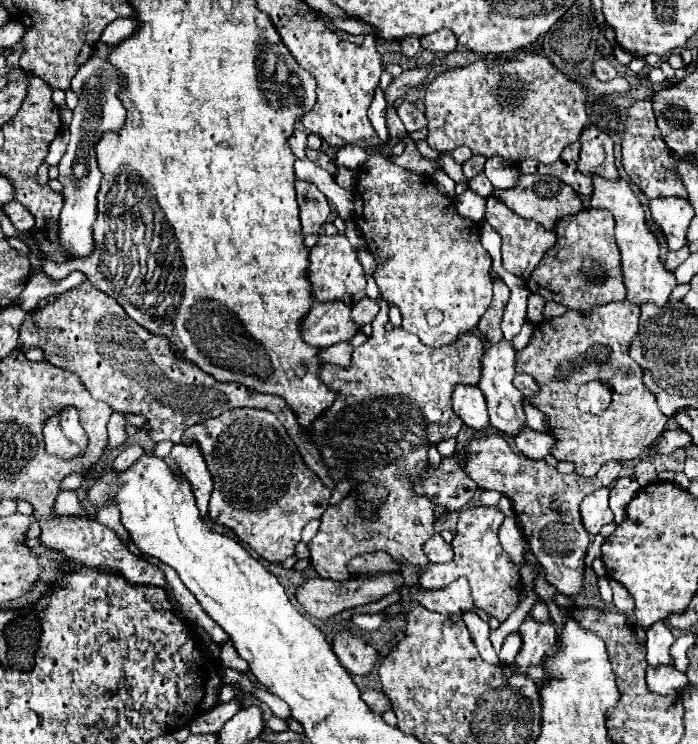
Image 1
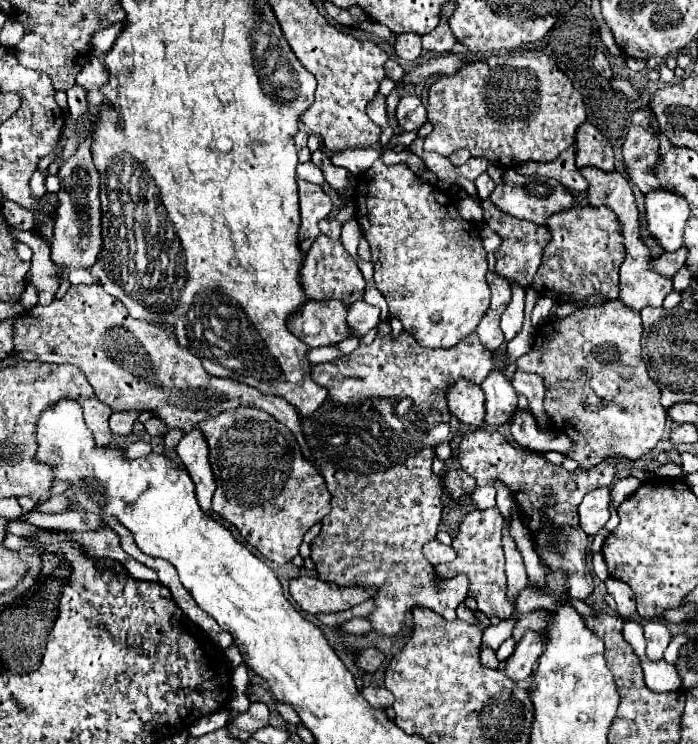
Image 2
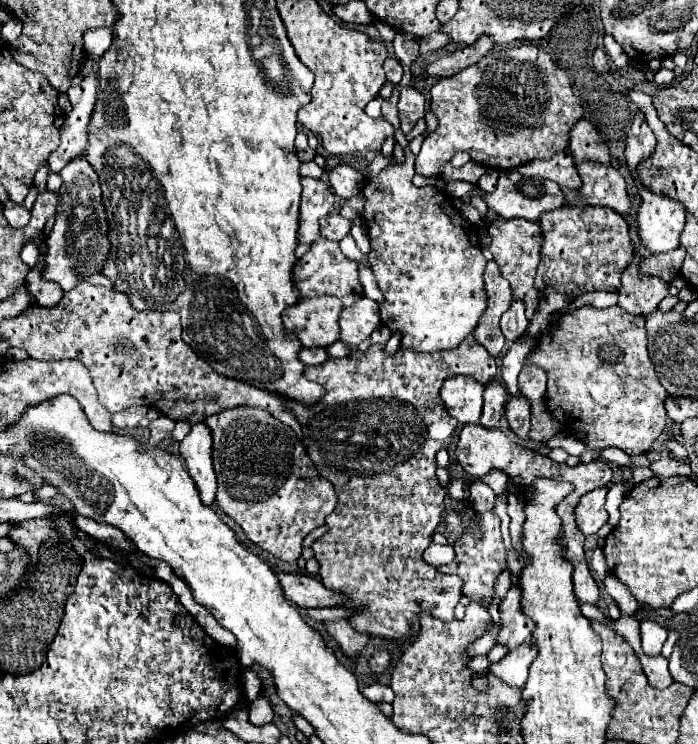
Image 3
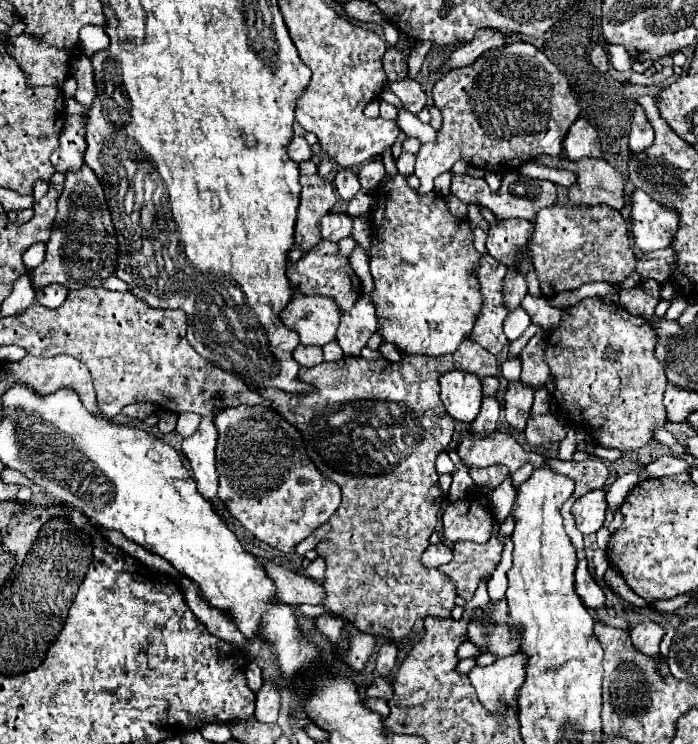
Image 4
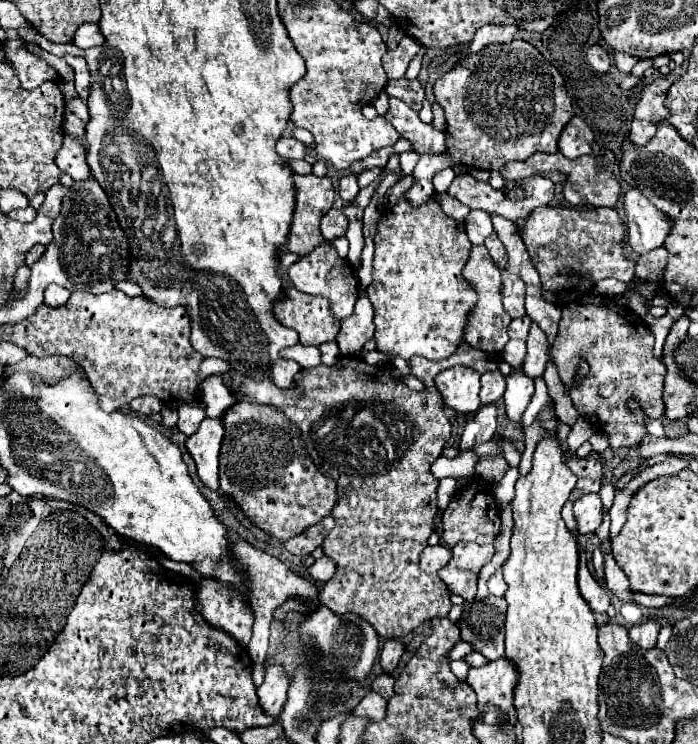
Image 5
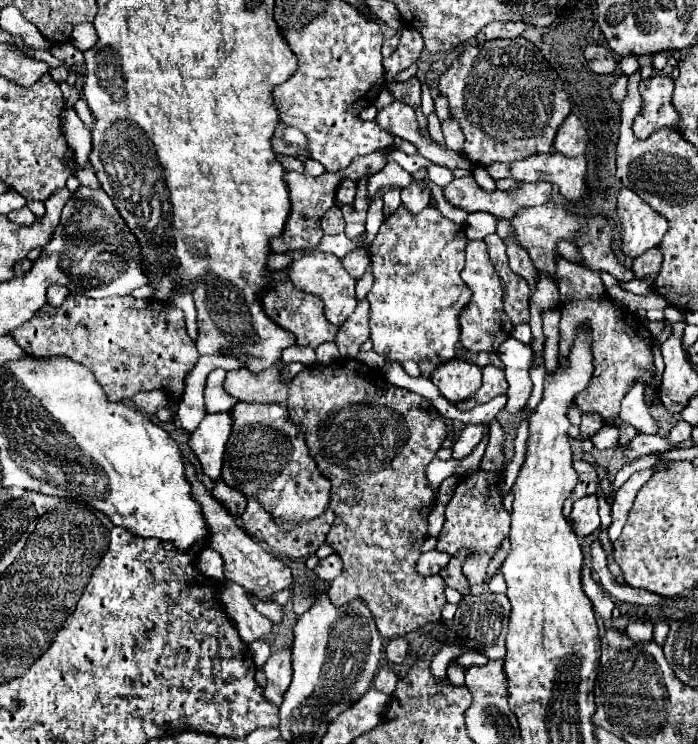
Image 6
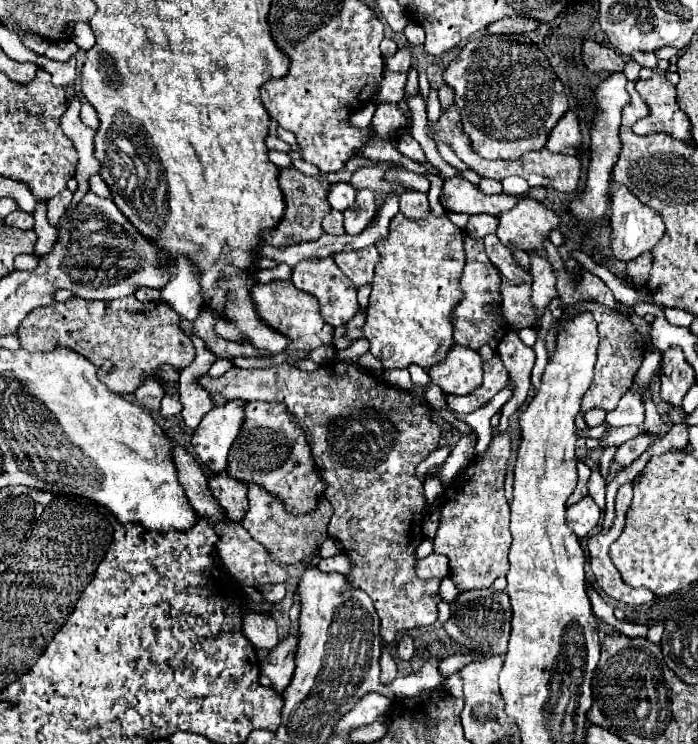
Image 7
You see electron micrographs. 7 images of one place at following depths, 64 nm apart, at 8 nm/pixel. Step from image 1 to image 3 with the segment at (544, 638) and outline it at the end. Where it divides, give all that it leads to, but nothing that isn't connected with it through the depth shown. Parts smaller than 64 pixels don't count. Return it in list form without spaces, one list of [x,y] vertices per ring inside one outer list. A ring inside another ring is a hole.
[[[524,642],[516,652],[508,652],[498,664],[490,664],[486,674],[498,676],[502,682],[506,682],[512,688],[522,688],[528,678],[528,666],[536,658],[536,652],[528,648],[528,642]]]

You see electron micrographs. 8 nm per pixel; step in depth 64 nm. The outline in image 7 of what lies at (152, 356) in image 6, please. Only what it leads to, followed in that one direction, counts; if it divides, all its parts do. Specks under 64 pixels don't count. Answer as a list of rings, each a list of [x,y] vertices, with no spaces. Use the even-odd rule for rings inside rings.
[[[72,296],[68,302],[52,302],[50,306],[34,308],[20,324],[18,338],[20,346],[30,352],[40,350],[52,350],[58,346],[68,346],[76,352],[80,352],[84,358],[88,358],[96,366],[98,380],[108,386],[108,390],[116,394],[132,394],[142,376],[154,376],[162,364],[172,364],[178,370],[188,366],[194,360],[194,346],[184,332],[178,328],[180,316],[162,300],[160,302],[140,302],[134,296],[122,298],[122,300],[84,300]]]

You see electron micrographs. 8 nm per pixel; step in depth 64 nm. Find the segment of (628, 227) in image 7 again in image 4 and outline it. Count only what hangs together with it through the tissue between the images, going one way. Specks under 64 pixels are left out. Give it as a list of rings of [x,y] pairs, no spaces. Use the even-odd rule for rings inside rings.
[[[634,190],[630,206],[630,224],[634,244],[642,252],[652,252],[670,246],[670,240],[678,228],[678,216],[674,210],[668,210],[662,204],[650,200],[646,192]]]

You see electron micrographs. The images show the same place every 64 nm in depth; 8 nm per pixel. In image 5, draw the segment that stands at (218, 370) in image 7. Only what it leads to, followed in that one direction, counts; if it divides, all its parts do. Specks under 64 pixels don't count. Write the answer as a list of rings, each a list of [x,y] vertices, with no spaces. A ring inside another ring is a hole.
[[[214,374],[202,382],[200,396],[206,406],[206,416],[212,416],[212,418],[222,418],[228,406],[234,404],[234,398],[228,392],[228,388],[222,384],[220,374]]]

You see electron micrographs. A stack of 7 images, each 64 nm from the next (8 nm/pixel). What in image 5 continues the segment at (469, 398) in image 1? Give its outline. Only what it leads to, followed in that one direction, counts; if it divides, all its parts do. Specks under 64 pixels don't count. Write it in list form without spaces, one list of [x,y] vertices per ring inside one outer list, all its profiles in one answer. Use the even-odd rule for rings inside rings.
[[[452,366],[442,370],[434,382],[446,406],[458,412],[474,412],[480,408],[480,374],[476,370],[466,366]]]

